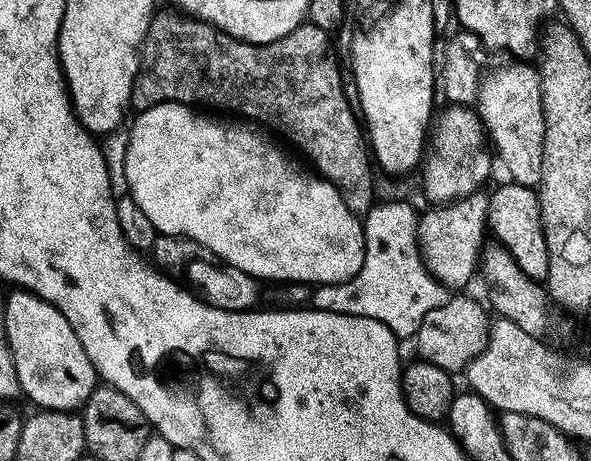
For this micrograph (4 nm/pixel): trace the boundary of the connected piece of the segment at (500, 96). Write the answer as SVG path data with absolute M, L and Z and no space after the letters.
M511 62L496 72L488 71L479 85L477 111L489 133L494 151L507 163L507 172L516 184L535 188L541 178L545 118L543 91L538 71L527 62Z

